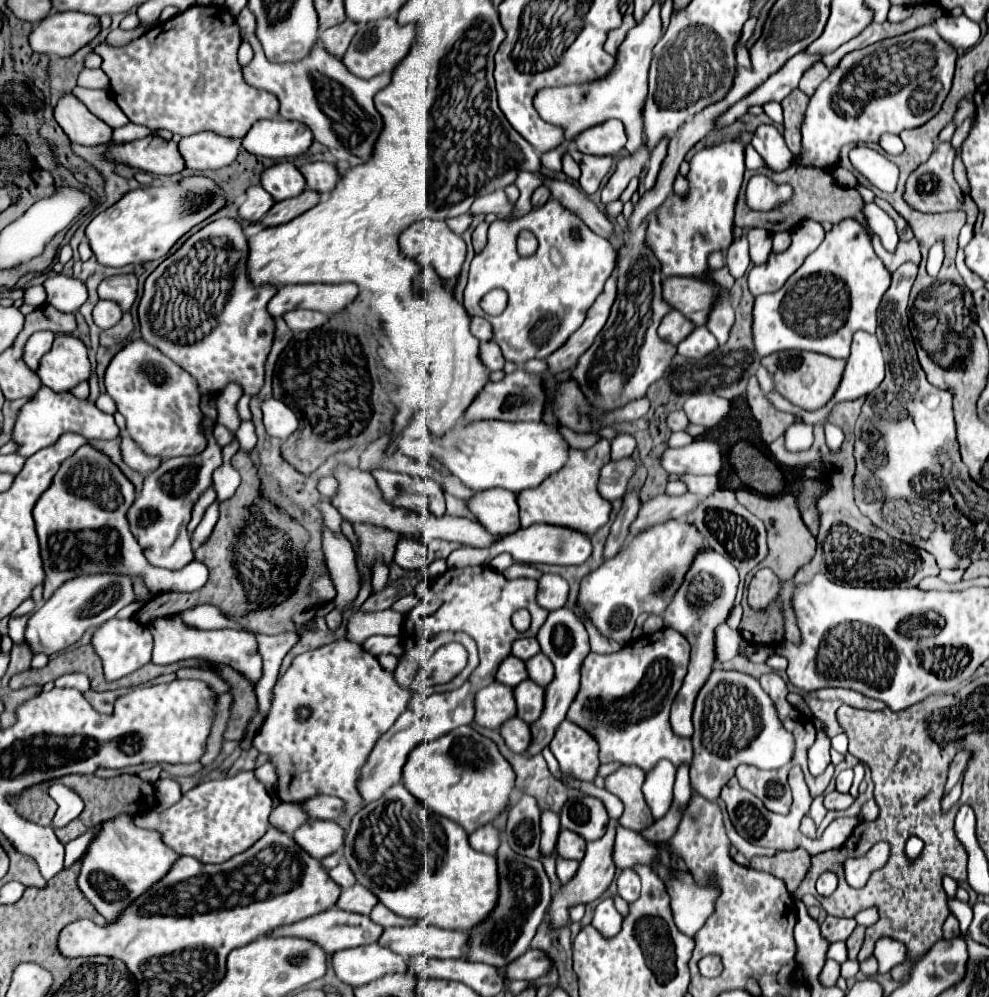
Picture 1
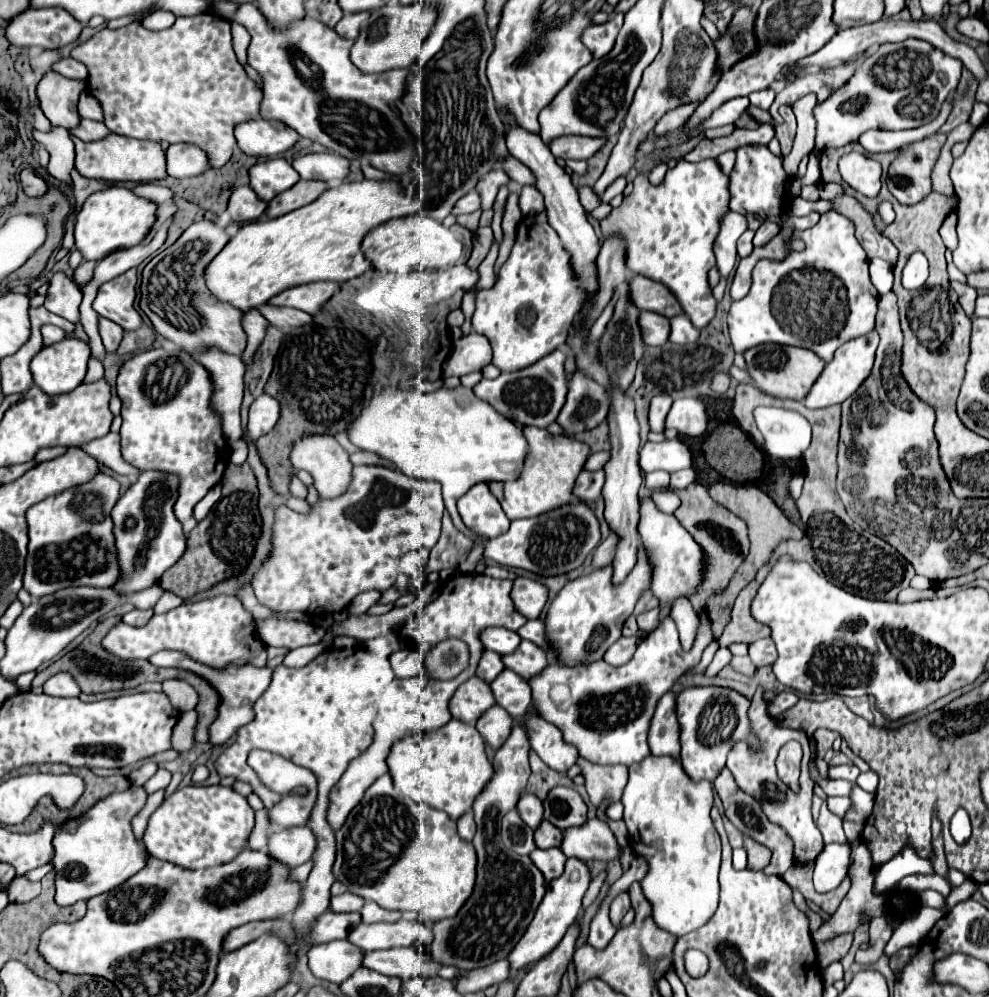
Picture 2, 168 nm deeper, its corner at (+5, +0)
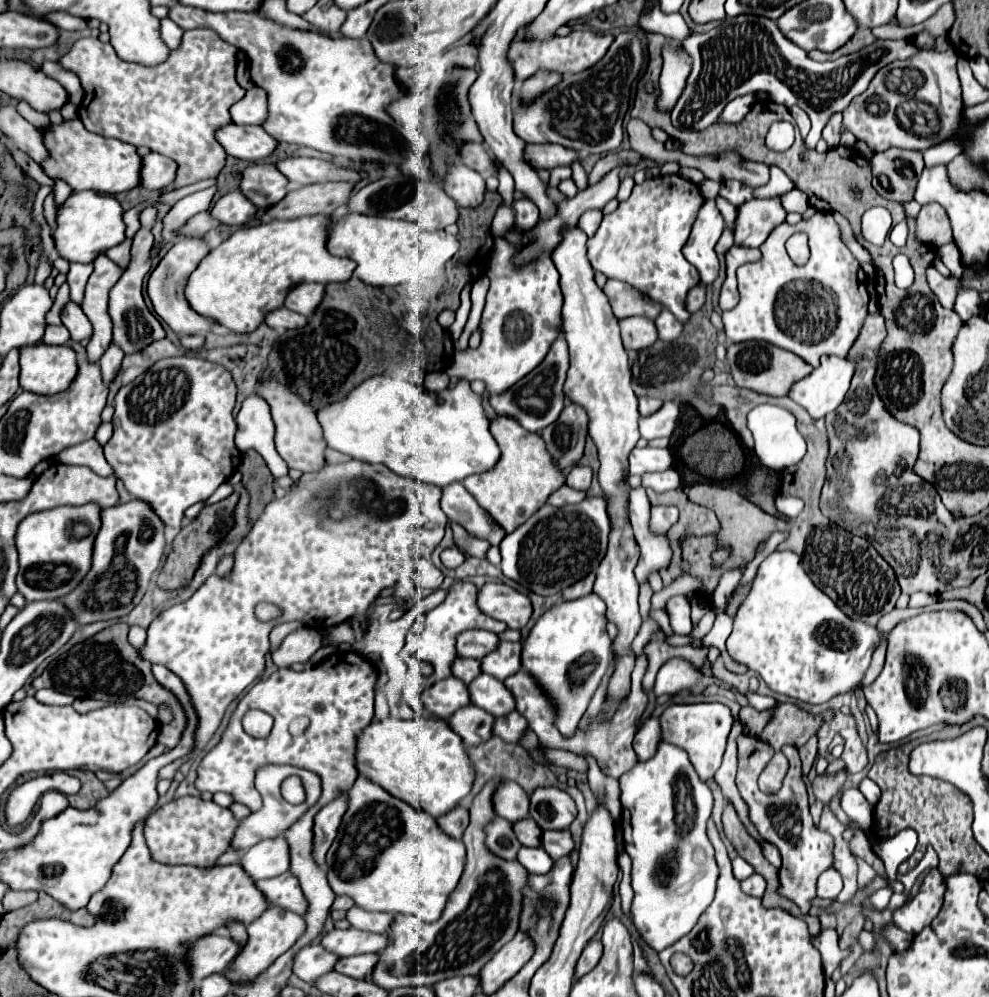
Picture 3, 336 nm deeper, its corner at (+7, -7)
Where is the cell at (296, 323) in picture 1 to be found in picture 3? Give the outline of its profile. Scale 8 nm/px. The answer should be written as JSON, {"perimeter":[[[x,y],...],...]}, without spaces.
{"perimeter":[[[286,306],[274,310],[266,316],[266,324],[270,328],[288,328],[290,330],[290,328],[302,328],[302,326],[306,326],[306,322],[308,322],[306,316],[292,312],[292,310],[286,310]]]}

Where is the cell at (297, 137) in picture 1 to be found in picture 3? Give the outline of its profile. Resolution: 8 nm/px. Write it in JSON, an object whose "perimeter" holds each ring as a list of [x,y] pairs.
{"perimeter":[[[238,124],[218,128],[216,140],[226,150],[226,154],[248,162],[264,160],[268,154],[274,152],[278,144],[270,134],[266,134],[262,126],[238,126]]]}

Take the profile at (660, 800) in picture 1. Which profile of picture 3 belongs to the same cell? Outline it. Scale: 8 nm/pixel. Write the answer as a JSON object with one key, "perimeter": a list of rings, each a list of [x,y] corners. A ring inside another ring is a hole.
{"perimeter":[[[660,742],[656,754],[646,760],[638,762],[632,770],[622,774],[620,778],[620,802],[622,802],[622,826],[626,828],[624,836],[624,850],[632,858],[632,922],[644,942],[654,948],[656,952],[672,946],[676,940],[686,936],[698,922],[700,914],[710,906],[716,890],[718,866],[714,858],[714,848],[706,836],[706,822],[712,812],[712,792],[702,782],[690,764],[686,752],[674,744]],[[682,776],[682,804],[676,804],[676,790],[674,784]]]}

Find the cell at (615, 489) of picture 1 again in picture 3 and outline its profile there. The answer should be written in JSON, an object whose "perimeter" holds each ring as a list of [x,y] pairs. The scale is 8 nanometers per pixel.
{"perimeter":[[[566,484],[564,486],[560,486],[554,494],[550,494],[550,498],[548,498],[548,502],[546,504],[550,504],[550,506],[564,506],[564,504],[578,504],[578,502],[582,502],[586,498],[586,492],[580,492],[580,490],[572,490],[572,488],[568,488]]]}

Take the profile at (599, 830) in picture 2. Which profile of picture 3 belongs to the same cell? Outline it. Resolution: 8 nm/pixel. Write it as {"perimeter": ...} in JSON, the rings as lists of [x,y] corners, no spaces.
{"perimeter":[[[546,830],[546,832],[542,832],[540,842],[542,842],[542,848],[546,850],[546,854],[550,854],[550,858],[554,858],[554,860],[558,860],[574,850],[574,840],[570,836],[570,830]]]}

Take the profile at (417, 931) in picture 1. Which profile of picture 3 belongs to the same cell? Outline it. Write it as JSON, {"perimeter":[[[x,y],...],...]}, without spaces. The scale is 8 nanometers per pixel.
{"perimeter":[[[356,928],[348,930],[330,930],[322,936],[320,944],[326,950],[332,950],[332,954],[338,956],[356,956],[356,954],[366,954],[366,952],[380,952],[388,944],[386,934],[372,934],[372,932],[360,932]]]}

